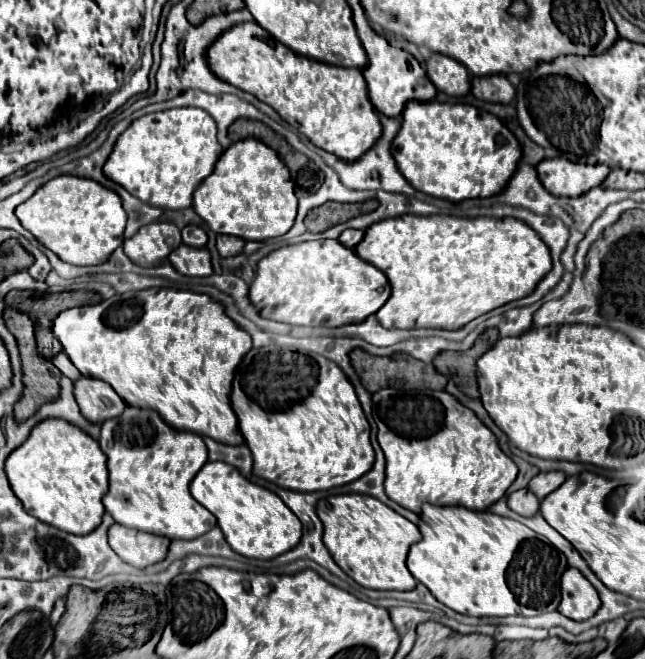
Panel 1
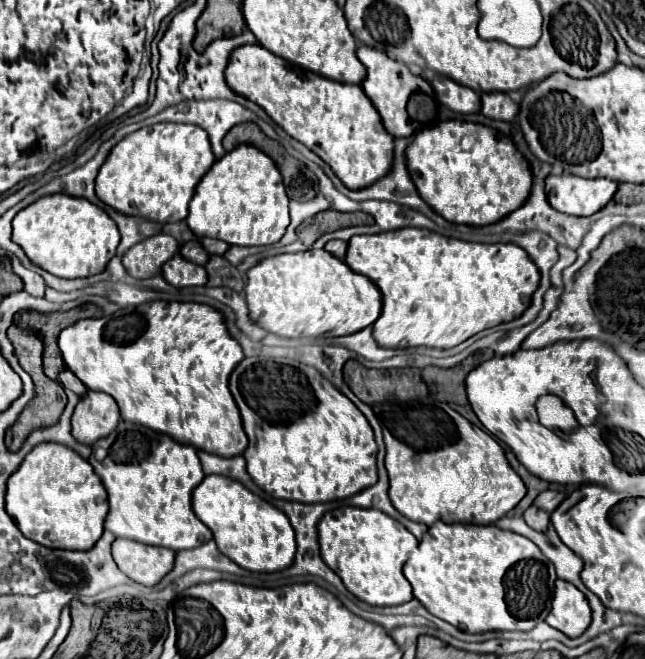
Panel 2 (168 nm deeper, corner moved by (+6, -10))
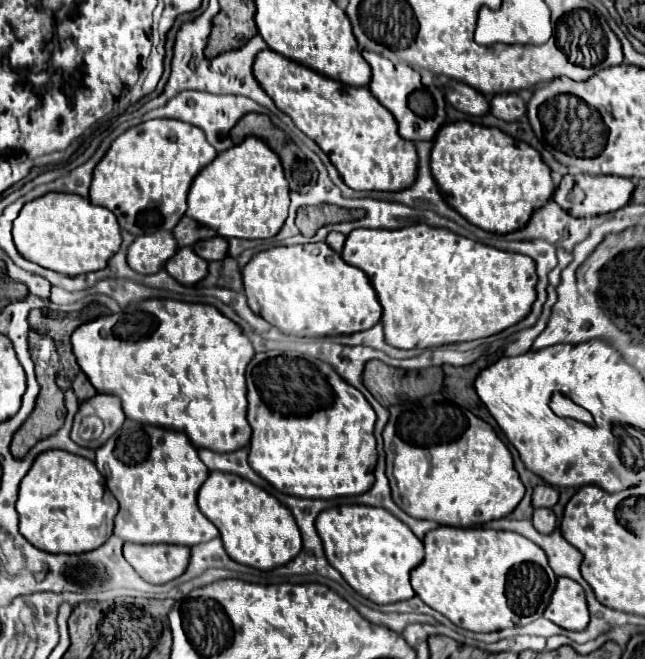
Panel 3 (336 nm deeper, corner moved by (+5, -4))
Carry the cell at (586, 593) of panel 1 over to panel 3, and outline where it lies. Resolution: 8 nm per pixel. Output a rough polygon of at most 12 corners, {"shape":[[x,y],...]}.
{"shape":[[559,577],[545,619],[583,631],[589,609],[583,587]]}

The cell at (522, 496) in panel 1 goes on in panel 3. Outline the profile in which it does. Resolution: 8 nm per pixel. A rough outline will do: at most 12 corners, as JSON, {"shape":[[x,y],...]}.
{"shape":[[535,509],[533,525],[539,533],[551,533],[557,517],[551,509]]}

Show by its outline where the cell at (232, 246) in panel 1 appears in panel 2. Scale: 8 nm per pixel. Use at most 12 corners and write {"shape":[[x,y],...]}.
{"shape":[[210,237],[200,239],[206,251],[214,255],[224,255],[228,243]]}

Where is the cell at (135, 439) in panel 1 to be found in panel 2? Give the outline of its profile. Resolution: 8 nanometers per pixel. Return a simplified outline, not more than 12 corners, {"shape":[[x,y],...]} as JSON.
{"shape":[[120,421],[94,443],[116,537],[172,551],[212,531],[192,511],[196,449]]}

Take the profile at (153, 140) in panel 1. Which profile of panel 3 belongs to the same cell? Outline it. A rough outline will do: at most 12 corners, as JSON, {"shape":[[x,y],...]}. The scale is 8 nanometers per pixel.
{"shape":[[151,119],[119,135],[89,201],[121,229],[171,231],[217,151]]}

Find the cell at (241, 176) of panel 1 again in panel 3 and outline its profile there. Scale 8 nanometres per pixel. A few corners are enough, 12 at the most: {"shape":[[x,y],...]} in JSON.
{"shape":[[257,137],[215,157],[186,215],[231,239],[287,219],[279,157]]}

